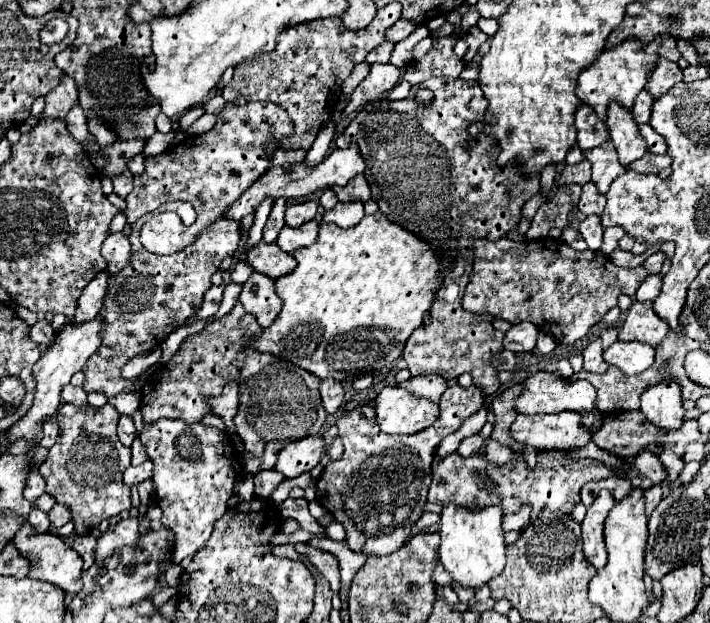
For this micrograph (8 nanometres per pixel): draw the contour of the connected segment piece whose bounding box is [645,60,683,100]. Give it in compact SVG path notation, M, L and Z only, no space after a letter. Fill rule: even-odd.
M659 60L655 72L651 72L651 80L647 82L645 90L651 94L653 100L657 100L663 94L667 94L681 80L683 80L683 72L677 64L671 64L667 60Z

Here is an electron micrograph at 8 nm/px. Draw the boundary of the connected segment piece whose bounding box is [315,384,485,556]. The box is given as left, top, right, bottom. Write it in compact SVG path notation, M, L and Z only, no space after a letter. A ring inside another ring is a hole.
M471 384L469 388L461 388L461 386L449 386L439 402L441 408L441 416L439 420L427 428L427 432L417 432L413 436L389 436L385 432L381 432L381 428L377 426L375 420L375 410L369 406L357 406L353 412L343 414L337 420L337 428L339 428L339 438L343 440L345 446L345 454L341 460L335 462L327 462L323 474L319 476L315 488L317 488L317 502L337 520L343 524L343 528L347 530L347 538L345 542L349 544L349 548L353 552L363 552L363 554L393 554L395 550L399 550L405 540L409 538L411 526L421 518L423 514L423 506L427 502L427 490L431 484L431 462L435 458L435 448L437 444L451 432L455 432L465 418L469 418L471 414L475 414L479 408L485 406L485 394L481 388L477 388L475 384ZM403 458L403 474L397 474L397 470L393 470L391 464L399 462ZM363 466L379 466L377 472L373 474L365 474Z

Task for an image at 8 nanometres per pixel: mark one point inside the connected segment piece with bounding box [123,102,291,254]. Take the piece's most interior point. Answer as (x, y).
(212, 170)

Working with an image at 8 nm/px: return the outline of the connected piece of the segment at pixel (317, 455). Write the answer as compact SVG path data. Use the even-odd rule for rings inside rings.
M321 434L307 436L305 440L295 440L279 452L277 472L281 472L285 478L297 478L303 472L311 472L325 454L325 442Z

